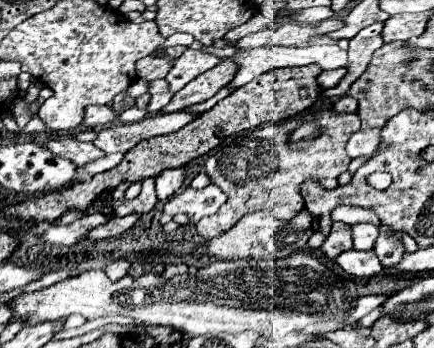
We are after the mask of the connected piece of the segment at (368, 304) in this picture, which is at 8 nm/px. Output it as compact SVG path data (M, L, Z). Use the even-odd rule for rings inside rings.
M367 295L367 297L359 297L357 301L357 309L349 315L349 321L359 321L363 315L367 315L369 311L373 311L375 307L381 307L385 303L385 295Z

